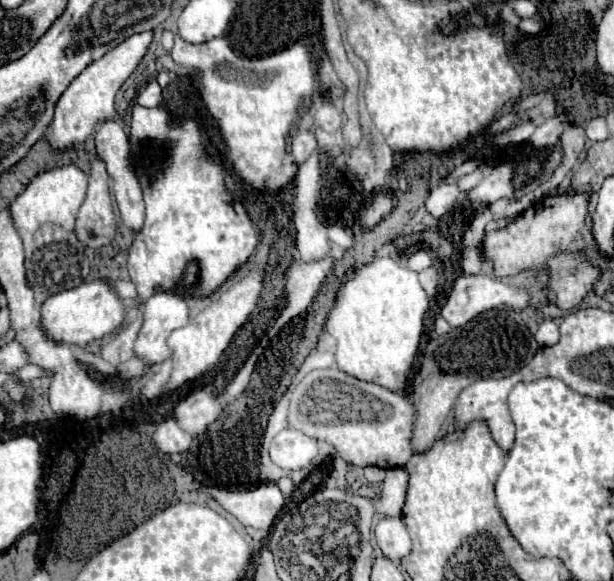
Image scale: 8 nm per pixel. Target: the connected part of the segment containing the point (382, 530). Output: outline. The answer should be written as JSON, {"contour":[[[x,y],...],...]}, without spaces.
{"contour":[[[383,518],[375,526],[375,538],[379,548],[389,560],[401,560],[411,552],[411,538],[401,518]]]}

